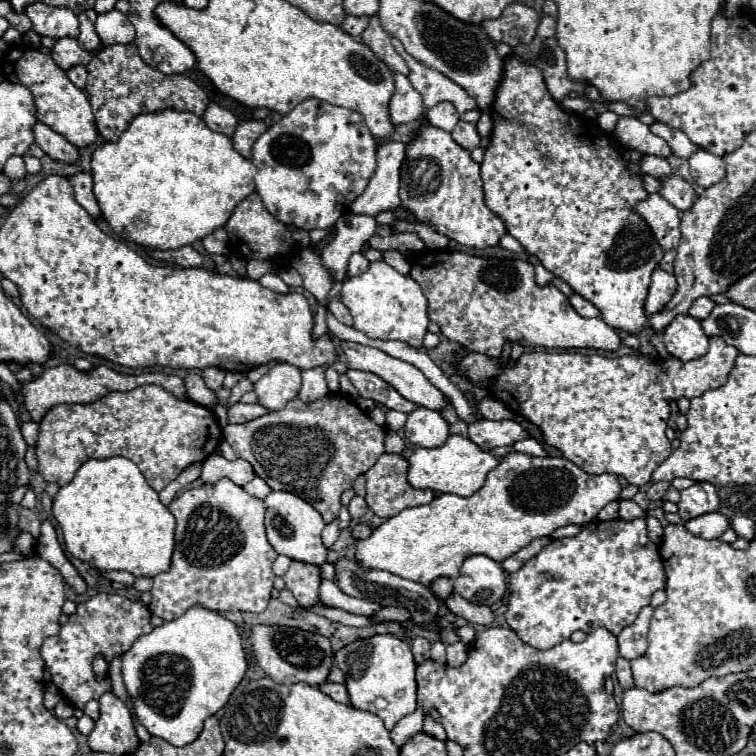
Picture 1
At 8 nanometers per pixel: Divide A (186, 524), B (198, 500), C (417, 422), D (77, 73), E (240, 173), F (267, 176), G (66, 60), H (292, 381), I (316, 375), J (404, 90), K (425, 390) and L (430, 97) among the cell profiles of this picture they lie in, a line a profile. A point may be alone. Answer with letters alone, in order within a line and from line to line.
A B
C
D
E
F
G
H
I
J
K
L

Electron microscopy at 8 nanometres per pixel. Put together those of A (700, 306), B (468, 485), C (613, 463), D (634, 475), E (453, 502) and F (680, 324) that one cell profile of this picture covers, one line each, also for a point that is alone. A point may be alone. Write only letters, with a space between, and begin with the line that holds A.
A
B
C D
E
F

